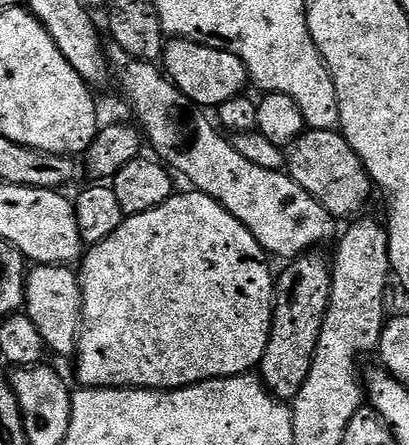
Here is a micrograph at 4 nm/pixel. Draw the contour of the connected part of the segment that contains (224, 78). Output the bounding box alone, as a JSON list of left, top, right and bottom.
[160,39,248,110]

